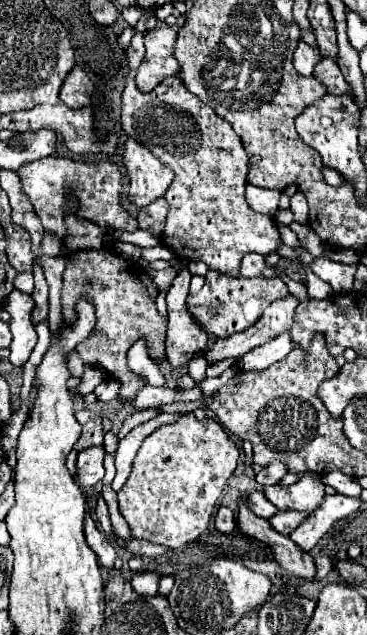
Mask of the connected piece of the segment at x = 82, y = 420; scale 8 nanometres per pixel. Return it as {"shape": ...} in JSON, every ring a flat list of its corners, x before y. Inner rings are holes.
{"shape":[[82,409,82,411,76,411,76,421,82,425,82,435,80,439,76,441,74,449,70,451,68,455,68,461,66,461,66,467,68,471,76,477,76,455,86,449,86,447,92,447,92,445,102,445,102,439,104,439,104,425,102,425,102,415,98,413,92,413,90,409]]}

